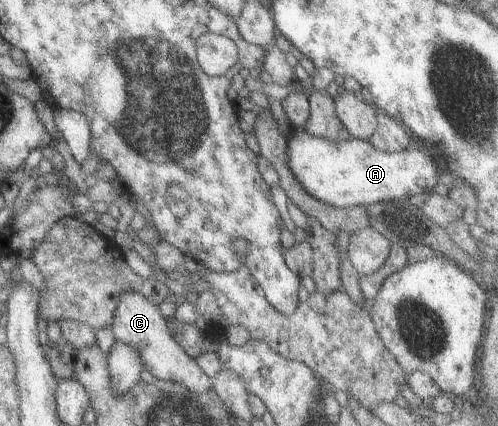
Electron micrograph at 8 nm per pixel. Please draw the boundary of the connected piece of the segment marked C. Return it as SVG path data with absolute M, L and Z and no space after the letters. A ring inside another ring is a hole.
M134 292L120 294L110 328L114 343L126 344L136 350L143 368L148 370L151 379L174 382L196 394L204 394L206 390L211 390L211 378L208 378L193 358L188 357L186 352L170 338L166 319L162 317L157 306L152 305L152 302L148 302L146 298Z

